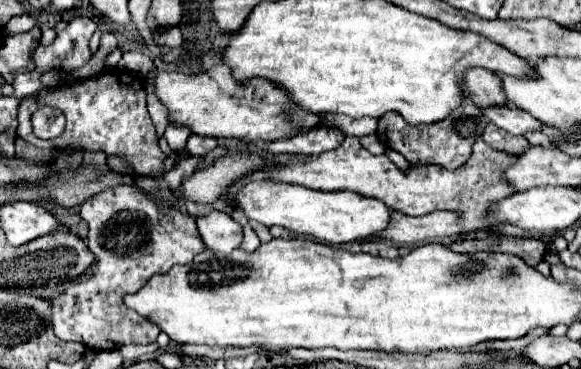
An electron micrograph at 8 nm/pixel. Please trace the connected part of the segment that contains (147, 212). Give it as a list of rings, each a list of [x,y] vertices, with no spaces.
[[[127,184],[109,188],[105,192],[99,192],[87,198],[81,204],[79,214],[89,224],[87,240],[89,240],[89,250],[95,254],[95,260],[97,260],[97,272],[87,282],[75,282],[63,296],[53,300],[53,314],[51,314],[53,332],[61,340],[83,342],[87,348],[93,348],[93,350],[115,350],[125,344],[155,342],[161,332],[159,326],[147,320],[145,316],[131,312],[123,304],[123,296],[141,290],[149,282],[151,276],[165,274],[175,264],[191,262],[199,252],[205,250],[205,244],[201,244],[201,238],[197,236],[195,220],[189,214],[183,214],[179,210],[159,212],[157,206],[139,188],[133,188]]]

